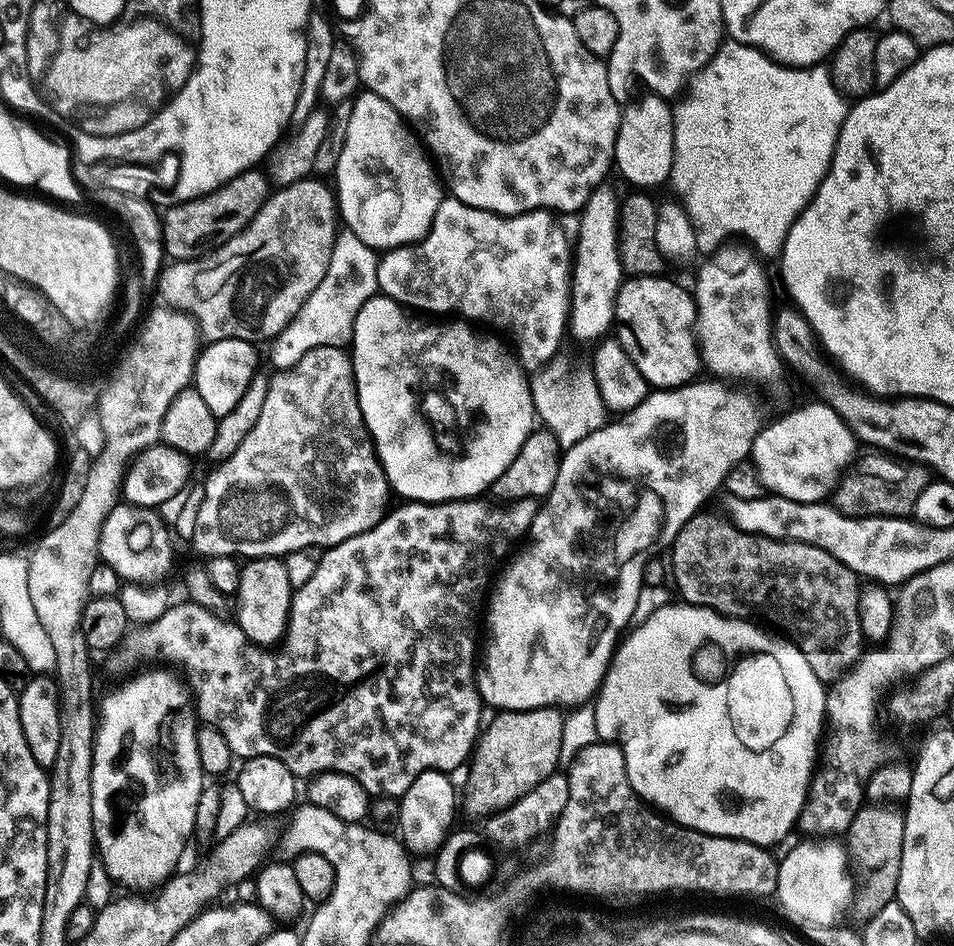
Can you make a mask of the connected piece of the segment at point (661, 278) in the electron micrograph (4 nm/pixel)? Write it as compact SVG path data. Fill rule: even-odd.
M664 274L628 276L616 299L615 339L630 354L630 362L642 370L642 378L656 390L681 388L683 384L691 384L702 372L693 293L666 277Z

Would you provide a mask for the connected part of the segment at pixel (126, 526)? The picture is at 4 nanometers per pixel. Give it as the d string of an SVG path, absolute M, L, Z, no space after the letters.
M117 502L114 510L100 527L100 560L117 572L124 582L160 582L172 568L172 536L169 525L160 516L159 511L151 508L140 508L136 504Z

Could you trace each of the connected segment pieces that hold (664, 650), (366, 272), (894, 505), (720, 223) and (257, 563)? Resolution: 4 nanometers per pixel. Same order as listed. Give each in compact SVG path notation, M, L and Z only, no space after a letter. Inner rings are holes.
M670 602L654 610L654 614L646 618L646 622L635 625L617 643L616 650L612 653L608 672L594 697L596 735L601 741L619 743L624 752L630 786L634 786L634 790L644 799L645 804L659 810L674 823L711 836L745 840L760 848L771 849L772 844L787 838L792 827L797 827L800 811L804 808L808 788L812 784L812 773L818 764L822 733L826 728L828 693L824 681L818 678L818 674L814 674L814 670L810 670L810 662L802 658L802 650L798 650L791 640L781 638L771 631L763 632L752 624L755 623L744 618L723 616L721 612L715 612L712 608L683 602Z
M349 230L337 233L334 250L330 254L330 266L326 266L326 274L322 282L306 298L302 310L288 323L279 336L271 343L273 369L292 368L310 350L330 346L344 348L351 341L354 330L354 318L358 318L358 310L378 289L378 252L371 248Z
M876 450L869 453L869 456L861 455L855 461L854 470L845 474L837 484L834 507L847 516L911 517L916 510L918 494L922 494L930 482L929 469L923 464L905 462Z
M728 38L704 69L692 77L680 102L672 110L674 158L670 185L696 231L697 253L718 252L731 236L741 236L756 247L757 257L779 257L790 226L812 201L832 164L838 134L848 116L849 101L836 88L831 71L824 66L794 68L773 60L759 48Z
M257 556L241 567L240 591L234 604L234 620L250 643L276 646L283 641L288 630L288 618L292 614L293 591L290 574L286 572L283 559L279 556Z

